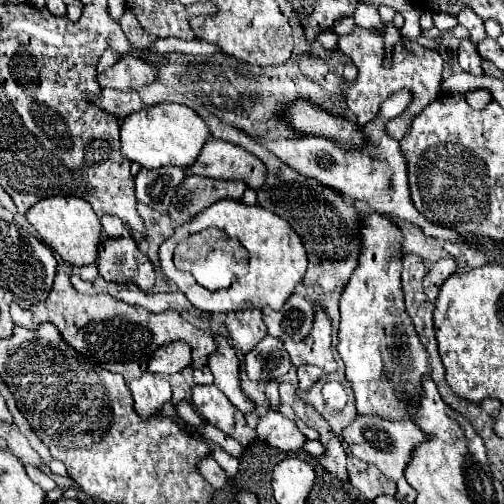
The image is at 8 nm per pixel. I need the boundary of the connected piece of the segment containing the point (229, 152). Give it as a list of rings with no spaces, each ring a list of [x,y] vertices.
[[[214,137],[206,141],[202,153],[190,167],[186,167],[186,171],[190,175],[212,179],[240,179],[254,191],[258,191],[266,179],[266,167],[262,161],[258,161],[242,147]]]

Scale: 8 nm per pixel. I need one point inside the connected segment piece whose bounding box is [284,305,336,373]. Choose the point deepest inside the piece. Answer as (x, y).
(315, 350)

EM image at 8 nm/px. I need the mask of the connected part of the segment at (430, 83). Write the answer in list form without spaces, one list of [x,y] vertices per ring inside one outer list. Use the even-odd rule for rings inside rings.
[[[354,27],[354,31],[350,35],[340,37],[338,45],[340,45],[340,51],[344,51],[354,61],[354,65],[358,67],[358,79],[354,81],[352,89],[346,95],[346,103],[352,109],[352,113],[356,115],[360,125],[366,125],[366,123],[370,123],[374,119],[374,115],[380,109],[380,103],[390,93],[394,93],[400,87],[412,87],[414,89],[414,101],[408,105],[408,109],[400,117],[396,117],[396,119],[392,119],[388,123],[388,133],[394,139],[400,141],[408,133],[410,119],[414,119],[414,115],[418,115],[428,103],[432,103],[432,101],[436,101],[440,97],[440,81],[442,81],[444,57],[438,51],[426,49],[426,47],[418,45],[416,41],[402,39],[394,49],[392,65],[384,67],[382,65],[382,61],[384,61],[384,35],[376,33],[376,31],[362,29],[362,27]]]

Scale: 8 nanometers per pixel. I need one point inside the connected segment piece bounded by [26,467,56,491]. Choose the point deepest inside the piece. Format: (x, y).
(36, 475)

